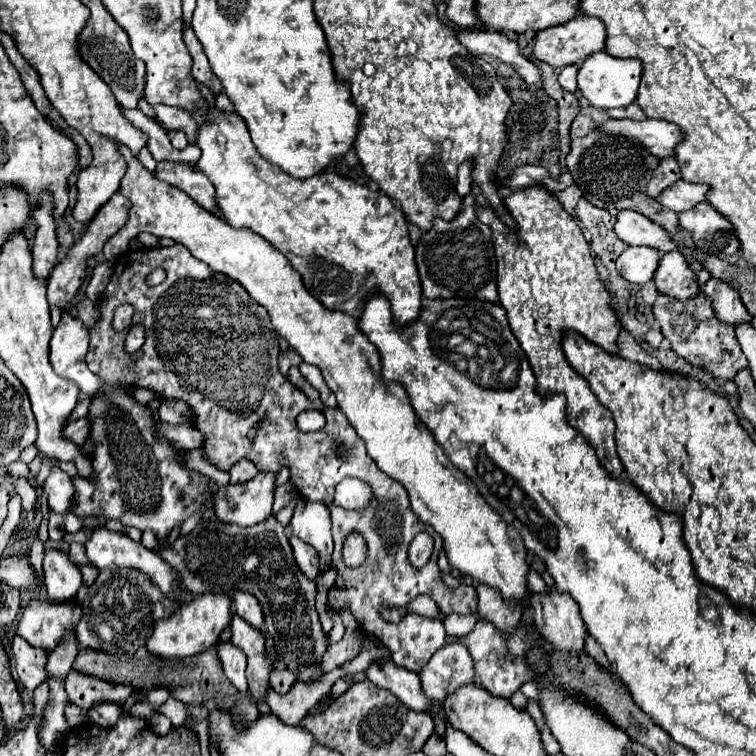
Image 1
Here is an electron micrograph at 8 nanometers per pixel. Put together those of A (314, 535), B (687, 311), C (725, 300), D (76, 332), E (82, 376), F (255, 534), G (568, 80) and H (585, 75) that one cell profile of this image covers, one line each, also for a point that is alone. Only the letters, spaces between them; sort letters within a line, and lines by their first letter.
A
B
C
D E
F
G
H

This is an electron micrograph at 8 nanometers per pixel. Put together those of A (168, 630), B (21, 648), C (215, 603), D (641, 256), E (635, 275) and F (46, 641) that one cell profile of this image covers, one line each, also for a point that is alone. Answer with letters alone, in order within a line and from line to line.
A C
B
D E
F

